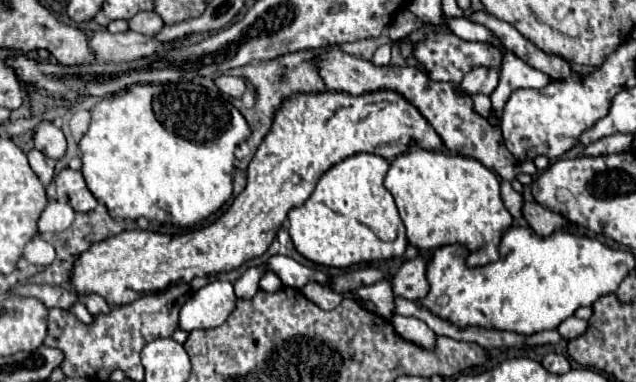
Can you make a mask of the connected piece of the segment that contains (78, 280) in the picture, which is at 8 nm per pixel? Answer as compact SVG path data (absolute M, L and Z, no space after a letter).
M379 89L379 91L361 93L361 95L351 95L345 91L293 93L287 99L283 99L281 107L275 111L271 129L249 163L247 187L235 197L235 201L217 221L213 221L207 227L179 233L179 235L163 235L163 233L141 231L141 229L123 231L115 237L109 237L101 243L91 245L91 249L85 251L75 263L71 283L79 295L97 293L109 305L111 303L121 305L121 303L135 301L141 295L163 291L167 289L167 285L173 285L177 281L191 283L195 277L203 277L211 273L227 273L231 269L237 269L245 261L261 257L269 249L281 223L287 217L287 211L291 207L303 205L309 199L319 177L329 167L333 167L335 163L359 151L373 153L387 161L393 161L399 153L403 153L403 149L409 149L411 145L423 145L423 149L441 149L443 141L433 129L433 125L419 113L419 109L397 91Z

